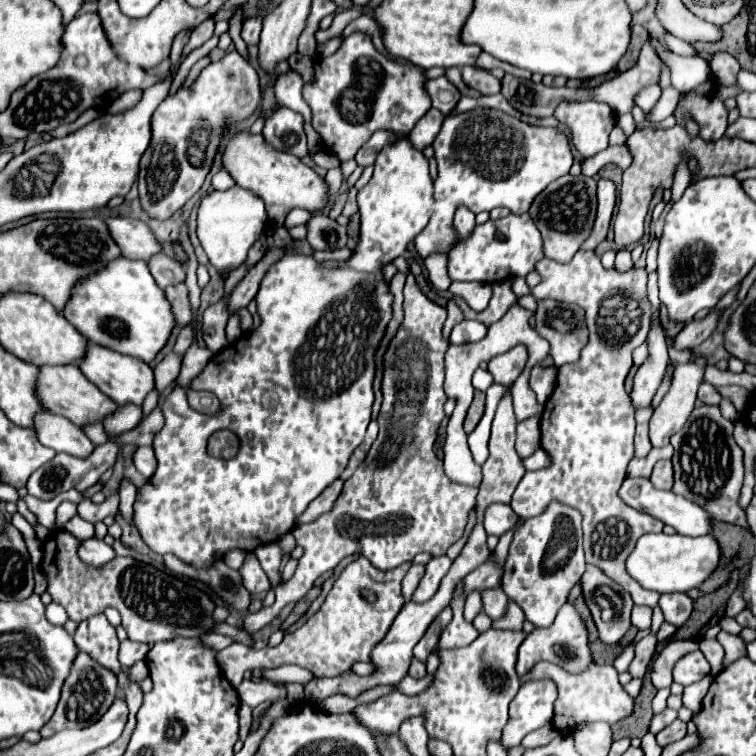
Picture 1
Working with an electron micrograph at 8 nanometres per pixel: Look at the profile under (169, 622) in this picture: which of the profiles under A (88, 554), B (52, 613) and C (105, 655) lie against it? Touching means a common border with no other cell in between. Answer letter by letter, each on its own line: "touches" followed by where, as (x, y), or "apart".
A: touches (90, 564)
B: touches (62, 607)
C: touches (89, 617)

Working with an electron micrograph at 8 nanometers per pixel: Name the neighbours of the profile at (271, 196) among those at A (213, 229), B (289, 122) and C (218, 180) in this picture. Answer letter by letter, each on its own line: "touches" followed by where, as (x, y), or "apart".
A: touches (259, 198)
B: touches (278, 149)
C: touches (230, 175)

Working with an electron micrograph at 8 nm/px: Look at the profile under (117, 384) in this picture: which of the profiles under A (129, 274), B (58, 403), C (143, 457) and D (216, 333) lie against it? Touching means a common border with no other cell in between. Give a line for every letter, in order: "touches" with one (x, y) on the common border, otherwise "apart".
A: touches (120, 352)
B: touches (97, 386)
C: apart
D: apart

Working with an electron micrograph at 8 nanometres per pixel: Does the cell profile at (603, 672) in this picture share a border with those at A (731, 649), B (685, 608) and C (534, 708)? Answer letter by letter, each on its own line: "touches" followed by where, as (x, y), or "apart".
A: apart
B: apart
C: touches (556, 691)

